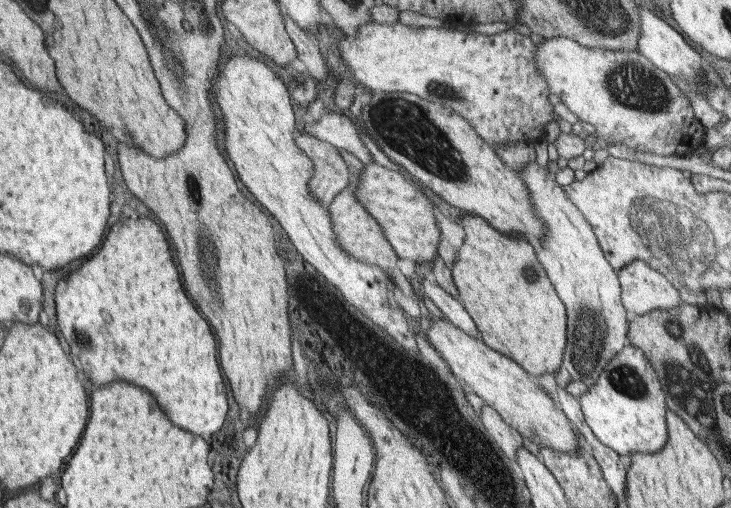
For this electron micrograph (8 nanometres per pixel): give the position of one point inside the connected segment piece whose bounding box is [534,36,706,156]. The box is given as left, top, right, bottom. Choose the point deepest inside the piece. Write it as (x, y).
(628, 100)

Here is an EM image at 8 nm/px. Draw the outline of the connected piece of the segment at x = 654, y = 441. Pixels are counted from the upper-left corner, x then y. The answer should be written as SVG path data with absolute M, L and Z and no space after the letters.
M630 343L608 361L592 388L580 398L580 406L596 438L619 455L655 453L668 440L664 391L645 353Z

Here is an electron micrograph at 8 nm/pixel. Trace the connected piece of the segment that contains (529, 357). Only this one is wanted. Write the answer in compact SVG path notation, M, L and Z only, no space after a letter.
M470 215L456 218L462 221L466 239L458 250L458 261L451 271L453 282L459 292L459 300L474 320L480 339L490 349L505 354L529 372L531 377L556 373L562 366L567 344L567 310L562 300L556 296L554 286L540 268L536 252L524 238L508 238L480 216Z

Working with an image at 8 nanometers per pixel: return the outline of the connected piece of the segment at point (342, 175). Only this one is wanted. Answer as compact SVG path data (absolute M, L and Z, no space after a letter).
M306 130L298 135L297 144L314 163L310 193L328 207L332 199L344 191L352 180L349 164L342 159L339 148L310 135Z

